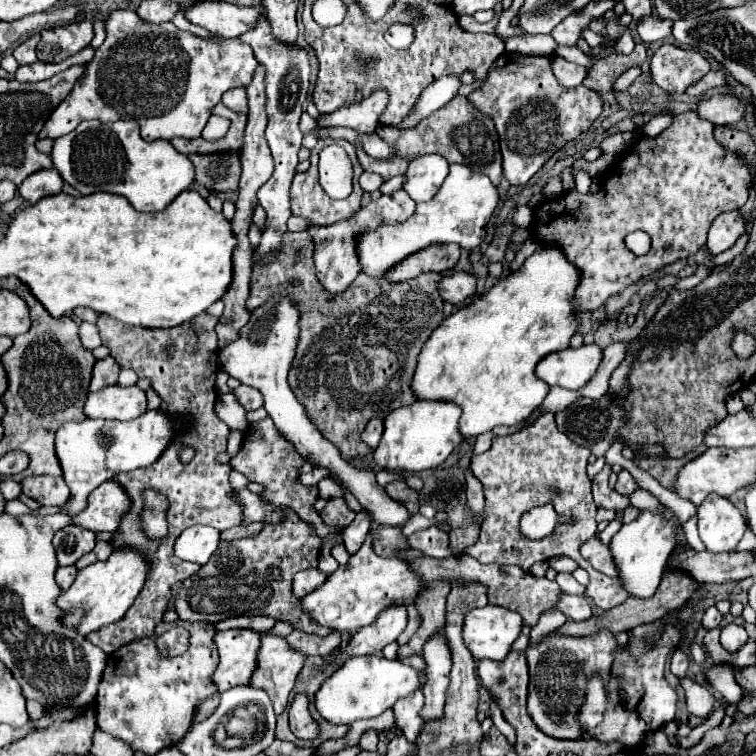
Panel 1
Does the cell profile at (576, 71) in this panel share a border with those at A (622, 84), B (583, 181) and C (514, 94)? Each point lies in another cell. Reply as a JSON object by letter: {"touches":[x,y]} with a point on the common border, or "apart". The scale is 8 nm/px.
{"A":"apart","B":"apart","C":{"touches":[557,78]}}

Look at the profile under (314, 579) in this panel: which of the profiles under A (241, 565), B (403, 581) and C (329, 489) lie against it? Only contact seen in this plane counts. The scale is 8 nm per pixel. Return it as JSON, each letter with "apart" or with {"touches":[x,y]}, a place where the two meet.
{"A":{"touches":[292,581]},"B":{"touches":[314,588]},"C":"apart"}

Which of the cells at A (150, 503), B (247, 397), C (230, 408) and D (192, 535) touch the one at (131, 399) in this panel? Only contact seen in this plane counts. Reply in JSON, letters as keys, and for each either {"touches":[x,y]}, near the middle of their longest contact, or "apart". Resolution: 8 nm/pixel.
{"A":"apart","B":"apart","C":"apart","D":"apart"}

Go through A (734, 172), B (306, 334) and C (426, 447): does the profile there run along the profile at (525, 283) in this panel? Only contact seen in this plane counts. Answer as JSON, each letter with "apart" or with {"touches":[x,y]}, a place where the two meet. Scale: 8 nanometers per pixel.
{"A":{"touches":[570,264]},"B":{"touches":[418,355]},"C":{"touches":[450,402]}}

